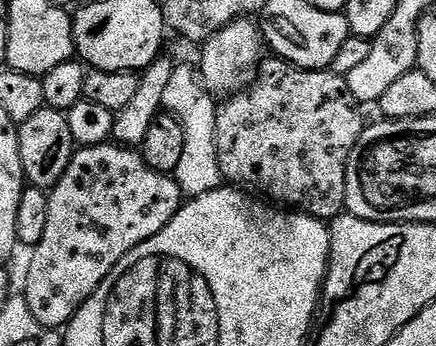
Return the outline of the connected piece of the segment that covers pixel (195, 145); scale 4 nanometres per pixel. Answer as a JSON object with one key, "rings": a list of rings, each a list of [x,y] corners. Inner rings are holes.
{"rings":[[[177,64],[166,91],[162,96],[163,112],[172,114],[182,123],[182,135],[186,140],[182,146],[182,160],[175,171],[175,179],[185,198],[201,197],[225,184],[222,167],[218,167],[218,143],[216,142],[216,111],[218,101],[209,93],[199,72],[188,65]]]}

